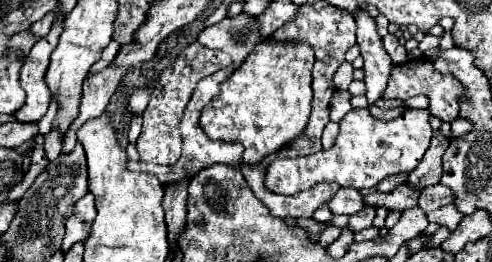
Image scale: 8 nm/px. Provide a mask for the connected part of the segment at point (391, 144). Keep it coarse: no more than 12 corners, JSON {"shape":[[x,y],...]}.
{"shape":[[369,110],[339,122],[333,148],[275,158],[265,188],[297,194],[321,180],[373,188],[427,152],[429,110],[389,122]]}

